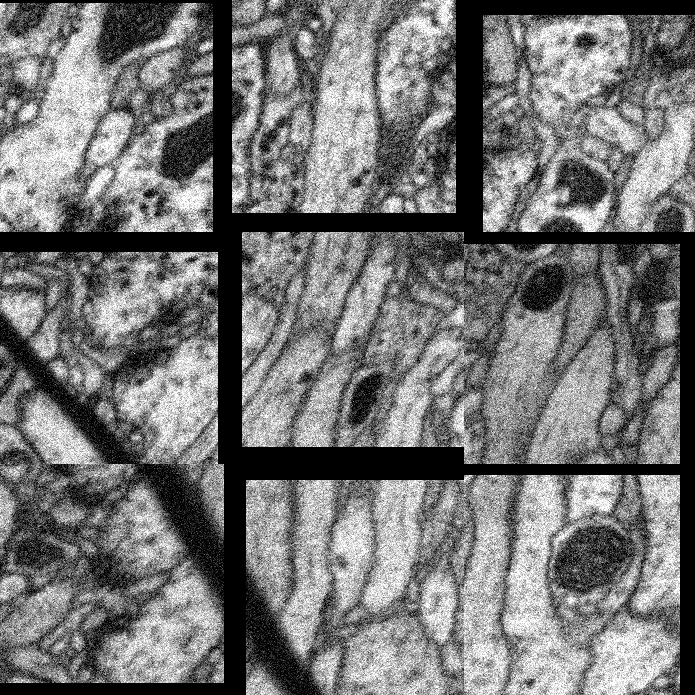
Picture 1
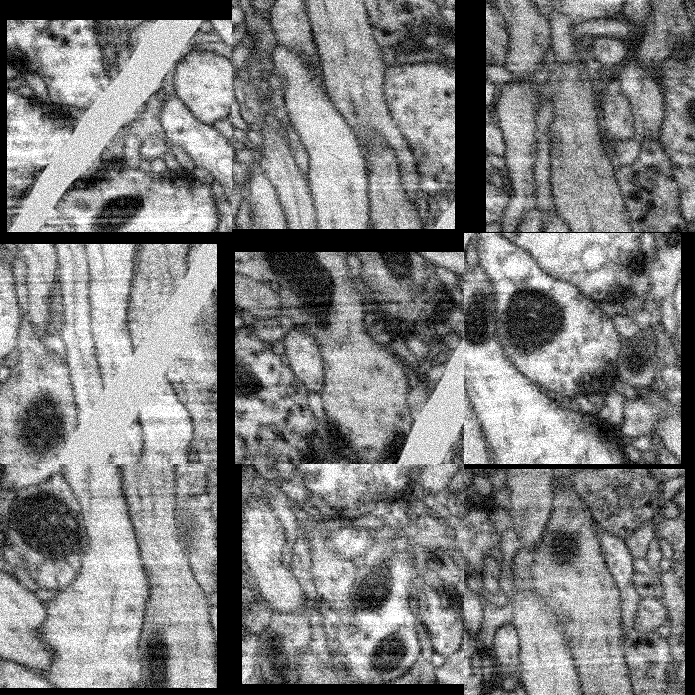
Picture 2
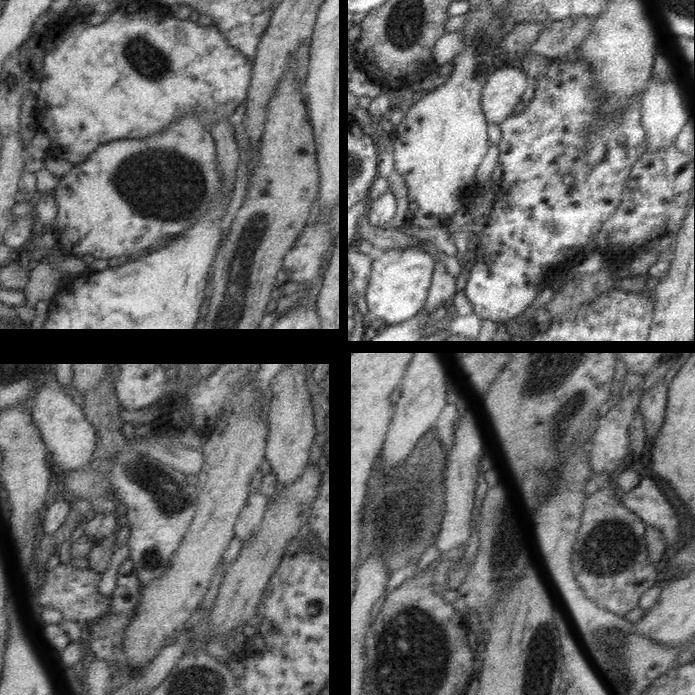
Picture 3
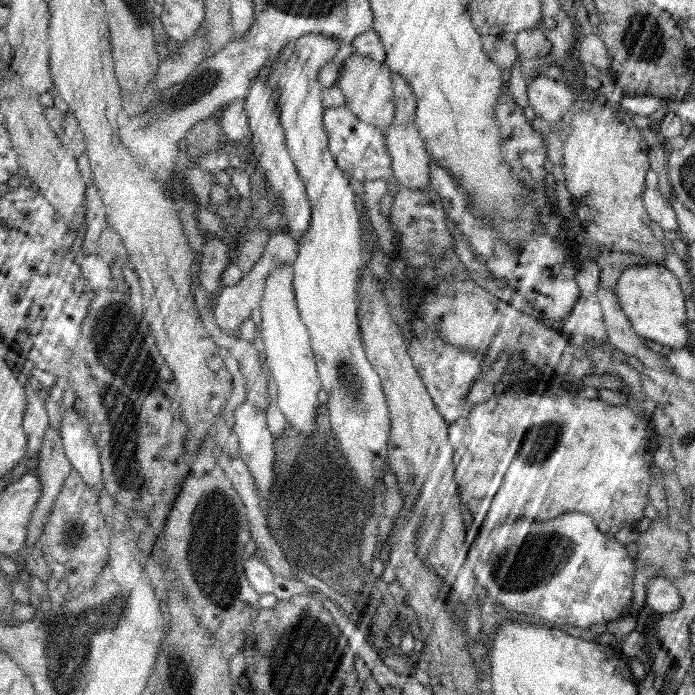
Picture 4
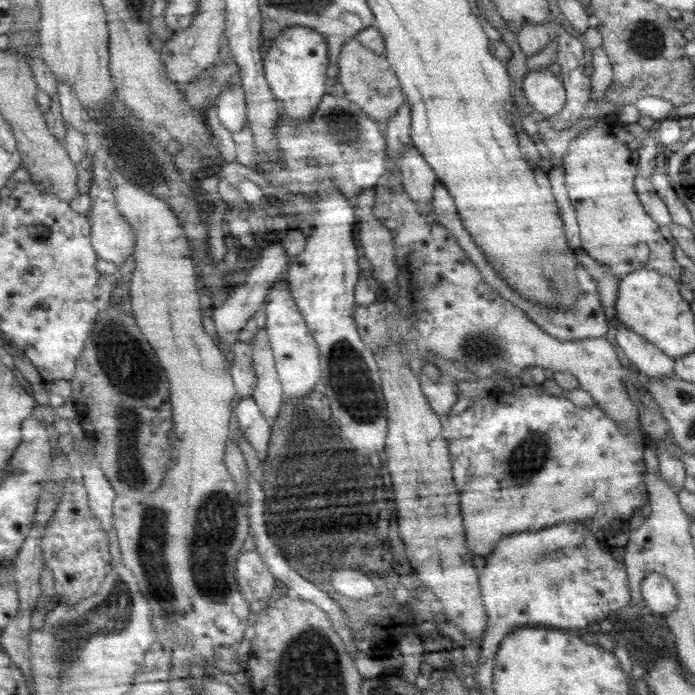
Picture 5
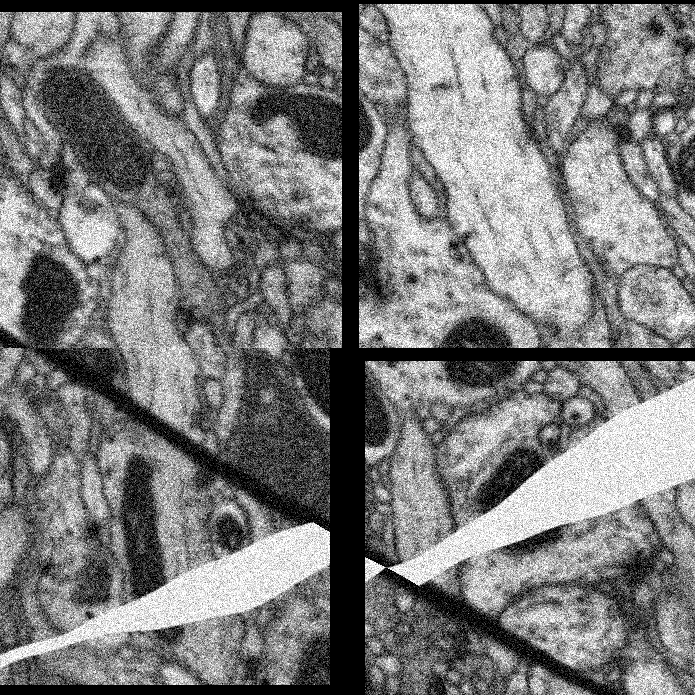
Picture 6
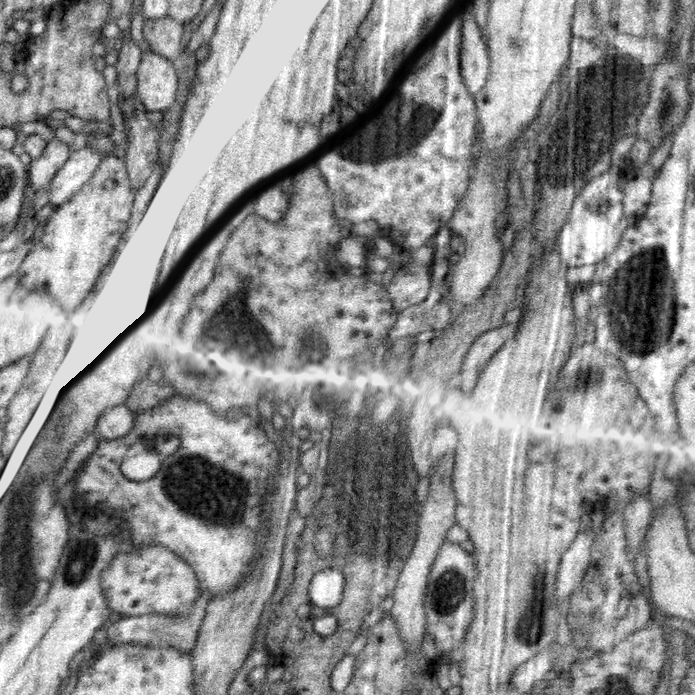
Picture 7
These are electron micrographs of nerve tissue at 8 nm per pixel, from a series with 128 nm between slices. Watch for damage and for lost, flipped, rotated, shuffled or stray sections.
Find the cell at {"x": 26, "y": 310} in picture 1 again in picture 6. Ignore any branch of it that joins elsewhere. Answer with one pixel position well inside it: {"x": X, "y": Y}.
{"x": 648, "y": 295}

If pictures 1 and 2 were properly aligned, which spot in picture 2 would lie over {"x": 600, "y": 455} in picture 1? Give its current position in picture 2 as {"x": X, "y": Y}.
{"x": 512, "y": 667}

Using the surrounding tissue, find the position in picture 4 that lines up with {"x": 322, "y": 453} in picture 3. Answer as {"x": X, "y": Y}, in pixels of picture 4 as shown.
{"x": 0, "y": 86}

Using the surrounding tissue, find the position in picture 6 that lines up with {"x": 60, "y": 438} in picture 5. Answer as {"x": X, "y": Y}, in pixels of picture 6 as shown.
{"x": 45, "y": 388}

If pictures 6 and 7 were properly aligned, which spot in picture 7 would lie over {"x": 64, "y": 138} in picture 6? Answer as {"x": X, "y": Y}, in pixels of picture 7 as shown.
{"x": 616, "y": 139}

